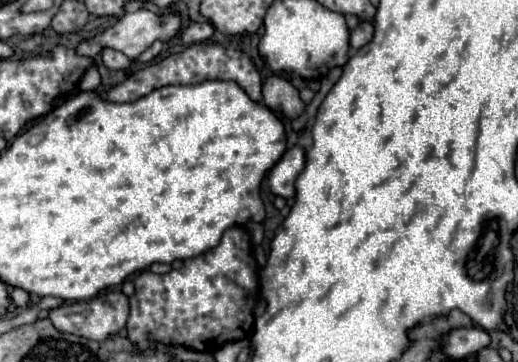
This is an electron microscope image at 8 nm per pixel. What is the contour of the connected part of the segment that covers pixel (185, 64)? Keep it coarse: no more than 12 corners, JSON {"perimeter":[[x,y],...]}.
{"perimeter":[[196,43],[108,91],[134,101],[166,85],[236,81],[252,101],[262,79],[242,51]]}

